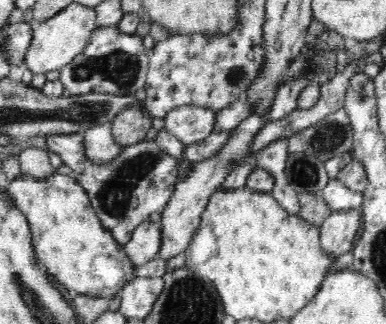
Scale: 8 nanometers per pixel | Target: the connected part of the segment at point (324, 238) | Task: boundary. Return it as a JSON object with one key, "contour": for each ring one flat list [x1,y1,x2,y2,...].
{"contour":[[332,211,320,227,322,252,327,256,339,257,354,249,353,241,361,229,362,211]]}

